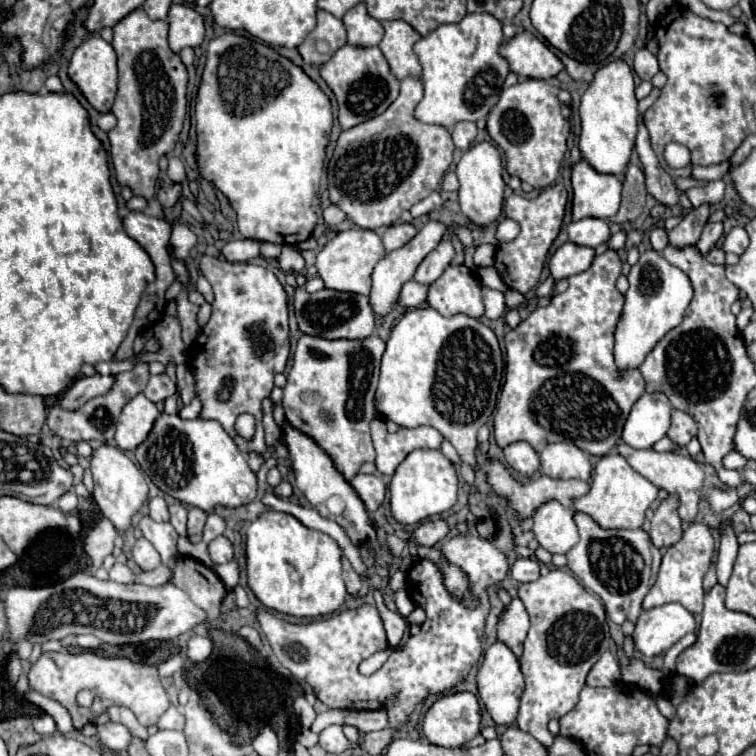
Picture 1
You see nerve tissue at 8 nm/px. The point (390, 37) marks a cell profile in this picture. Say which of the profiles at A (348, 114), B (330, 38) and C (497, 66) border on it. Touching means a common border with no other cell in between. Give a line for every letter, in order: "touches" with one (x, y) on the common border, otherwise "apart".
A: touches (388, 65)
B: apart
C: touches (418, 57)

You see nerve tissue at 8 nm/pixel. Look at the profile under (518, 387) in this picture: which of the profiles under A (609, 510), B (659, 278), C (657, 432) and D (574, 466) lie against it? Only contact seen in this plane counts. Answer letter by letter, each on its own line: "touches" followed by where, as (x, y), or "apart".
A: touches (604, 455)
B: touches (614, 341)
C: touches (628, 415)
D: touches (571, 443)

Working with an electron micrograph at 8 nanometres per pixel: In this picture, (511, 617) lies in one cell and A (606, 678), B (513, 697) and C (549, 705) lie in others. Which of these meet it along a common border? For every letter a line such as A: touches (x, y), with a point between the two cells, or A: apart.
A: apart
B: touches (509, 649)
C: touches (529, 626)

